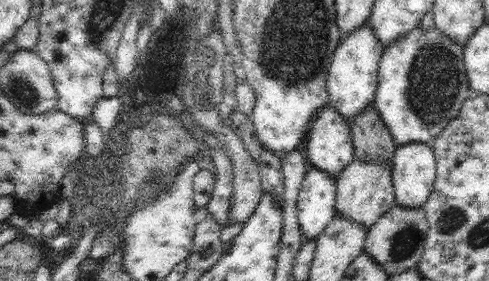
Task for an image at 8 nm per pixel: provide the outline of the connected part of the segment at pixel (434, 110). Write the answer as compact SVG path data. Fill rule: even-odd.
M420 24L406 33L404 37L394 40L382 52L374 106L390 129L397 145L424 142L433 147L436 137L442 132L442 129L458 116L463 103L468 98L468 92L470 92L463 51L464 46L457 44L452 37L444 35L436 25L424 32Z

